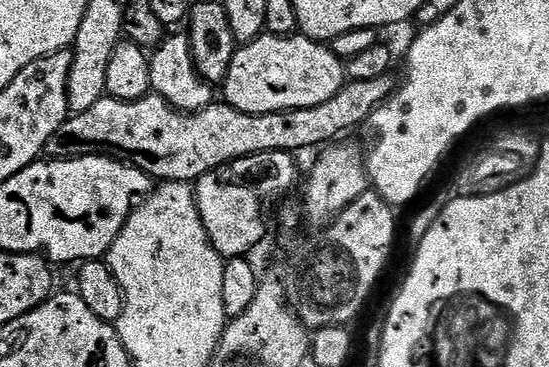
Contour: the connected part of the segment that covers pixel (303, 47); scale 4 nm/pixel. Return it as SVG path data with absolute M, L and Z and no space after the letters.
M303 33L294 35L260 35L254 41L243 44L236 56L230 61L228 75L222 84L223 102L234 109L251 115L265 115L275 111L293 111L294 109L310 109L322 105L322 101L330 101L334 93L343 89L346 82L345 64L332 52L331 46L308 38Z

